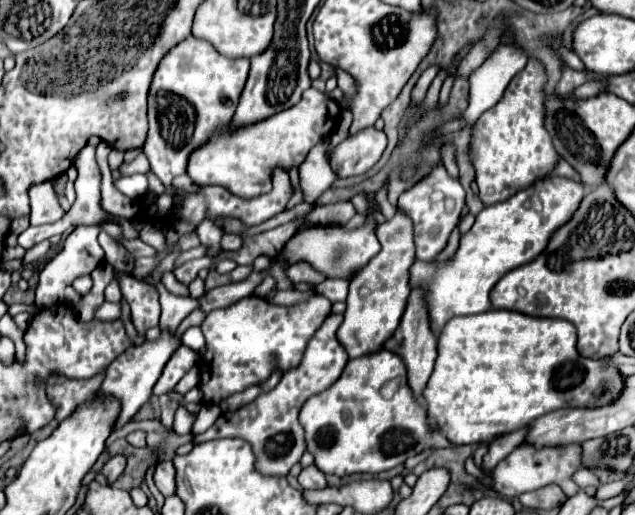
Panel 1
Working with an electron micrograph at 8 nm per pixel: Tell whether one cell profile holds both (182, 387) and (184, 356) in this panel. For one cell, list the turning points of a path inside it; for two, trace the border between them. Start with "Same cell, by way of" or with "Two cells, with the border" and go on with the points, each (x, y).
Two cells, with the border (175, 389), (176, 384), (178, 384), (178, 382), (193, 367), (198, 366)

